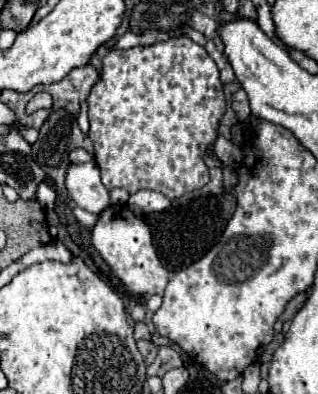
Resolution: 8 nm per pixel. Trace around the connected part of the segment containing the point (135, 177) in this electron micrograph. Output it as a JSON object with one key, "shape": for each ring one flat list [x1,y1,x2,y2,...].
{"shape":[[174,35,168,41,160,41,148,47,132,47,132,49,114,49,110,51,104,61,102,61,102,73,100,73,100,81,92,87,90,95,88,95,88,117,90,117,90,141,94,143,94,159,96,165,102,171,102,183,106,189,114,189,114,187,122,187,128,193,136,193,140,189,154,189,158,193,164,193,168,199,176,199,188,191,200,189,208,183,208,167,202,161,202,155,206,153,206,149,214,147,214,139,218,135,218,121,224,115,226,109,226,101,224,101,224,93,222,93,222,81,220,81,220,73,216,63,212,61,212,57,206,53,206,49,198,43,194,43,190,37,186,35]]}

